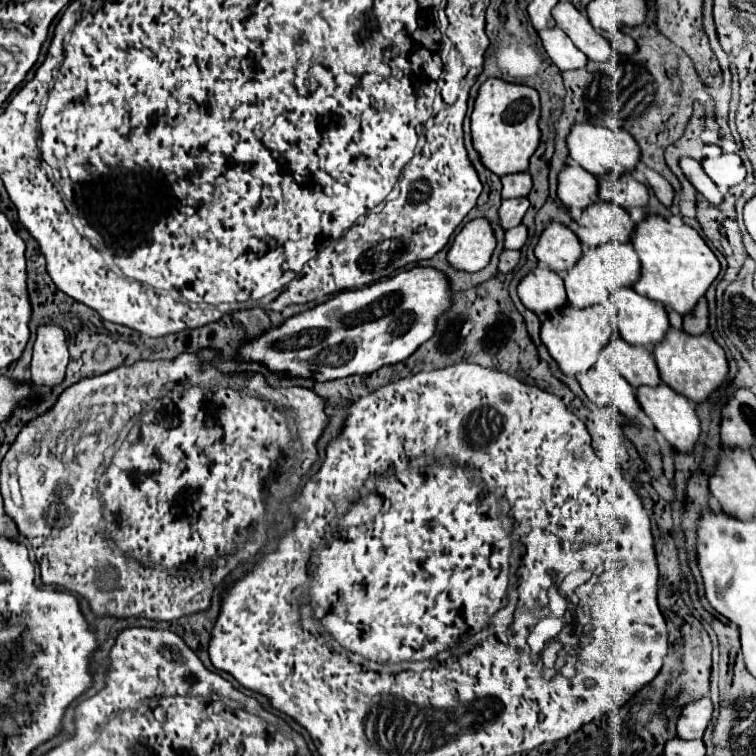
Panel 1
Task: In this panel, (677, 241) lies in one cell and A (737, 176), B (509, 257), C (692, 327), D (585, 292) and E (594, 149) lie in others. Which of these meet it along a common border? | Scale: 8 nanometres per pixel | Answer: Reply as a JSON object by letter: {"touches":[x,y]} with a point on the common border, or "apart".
{"A":"apart","B":"apart","C":{"touches":[694,305]},"D":{"touches":[639,262]},"E":"apart"}

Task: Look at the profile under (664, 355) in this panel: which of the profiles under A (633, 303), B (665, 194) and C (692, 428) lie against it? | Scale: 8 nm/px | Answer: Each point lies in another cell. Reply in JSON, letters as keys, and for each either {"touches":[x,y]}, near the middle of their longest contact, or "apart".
{"A":{"touches":[661,338]},"B":"apart","C":{"touches":[679,393]}}

